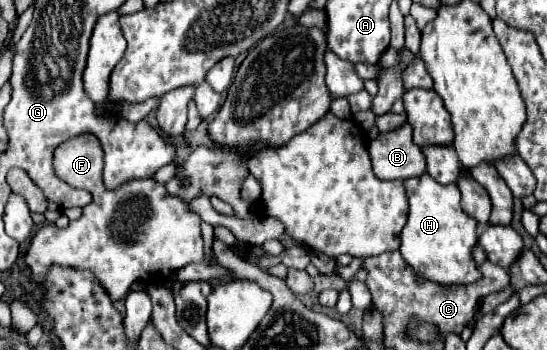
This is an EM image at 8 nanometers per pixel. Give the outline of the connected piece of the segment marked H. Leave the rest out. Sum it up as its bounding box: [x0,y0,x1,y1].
[401,174,481,284]

